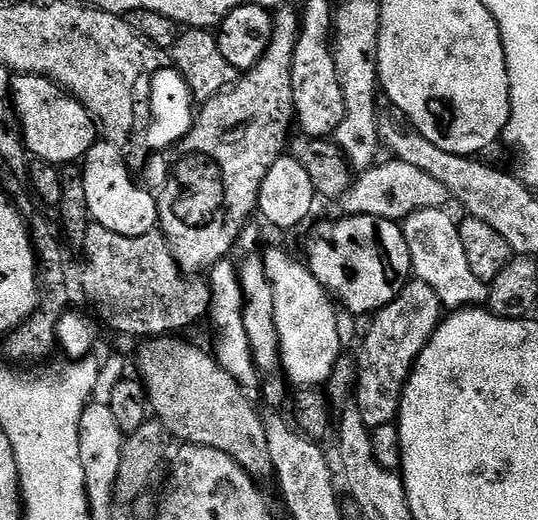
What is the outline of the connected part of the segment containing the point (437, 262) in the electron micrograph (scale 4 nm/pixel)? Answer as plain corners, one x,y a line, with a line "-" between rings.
442,208
413,212
404,221
413,275
436,290
443,309
446,310
482,306
490,298
487,281
476,278
476,274
472,274
472,266
468,266
468,254
464,250
458,226
459,221
453,220

